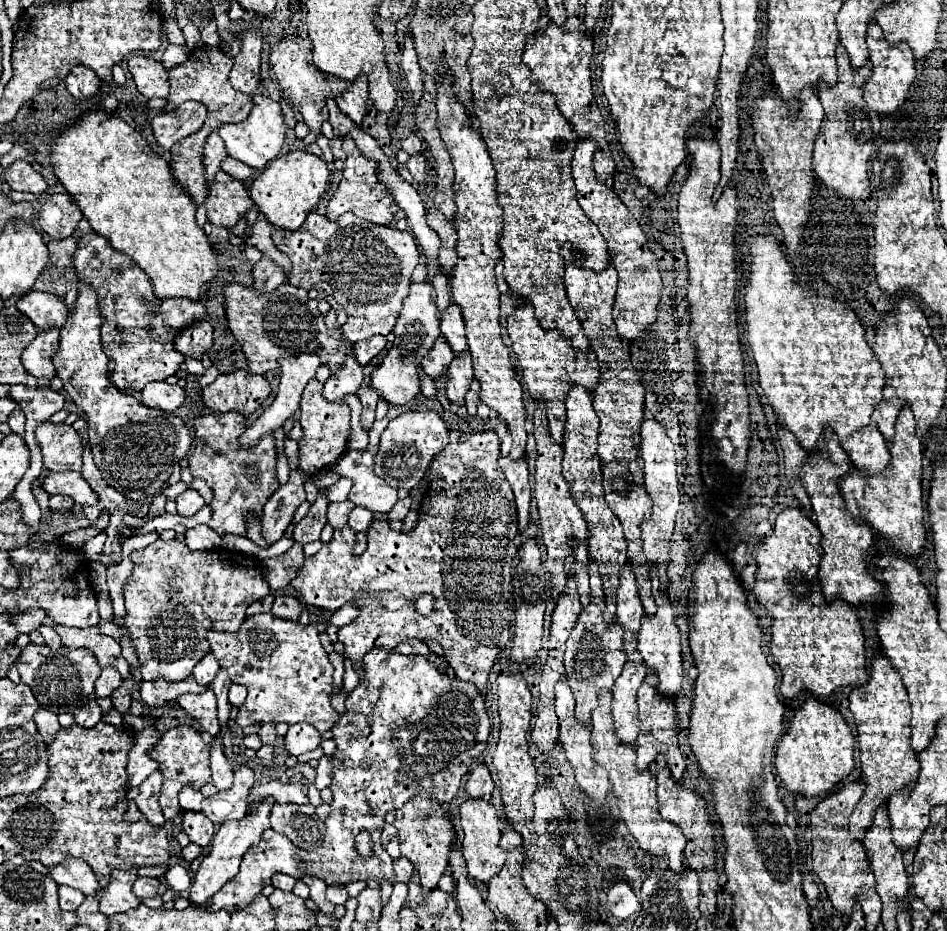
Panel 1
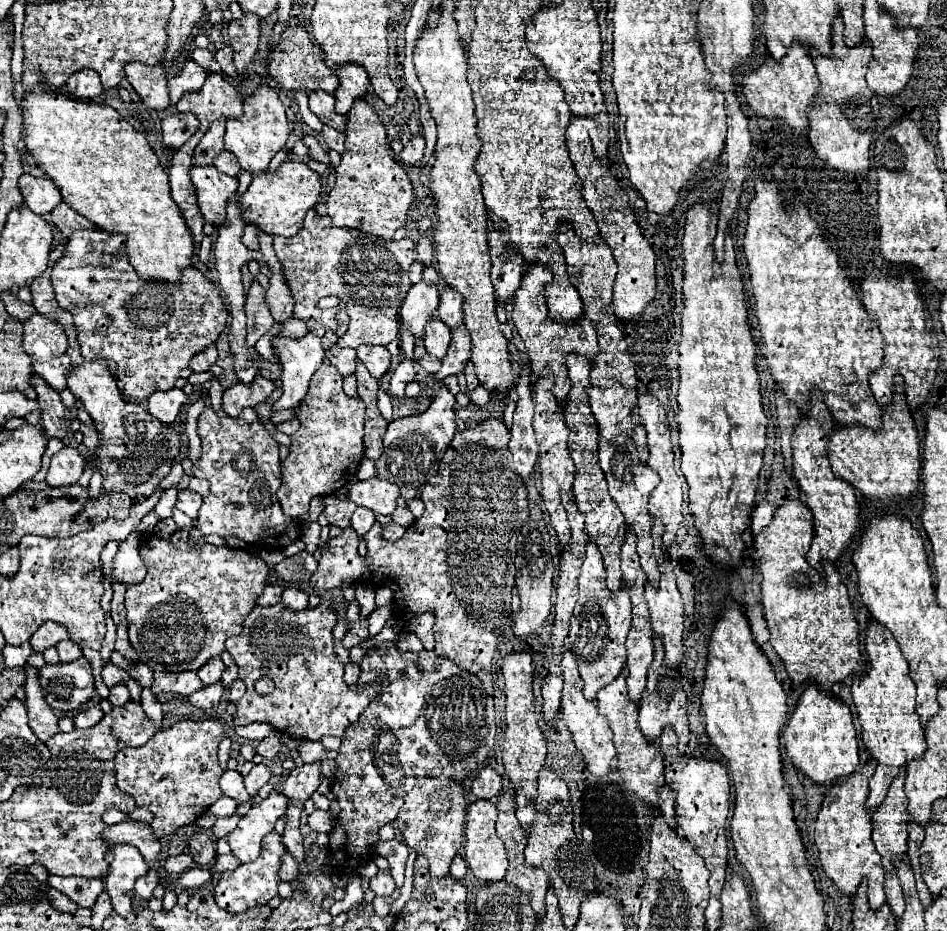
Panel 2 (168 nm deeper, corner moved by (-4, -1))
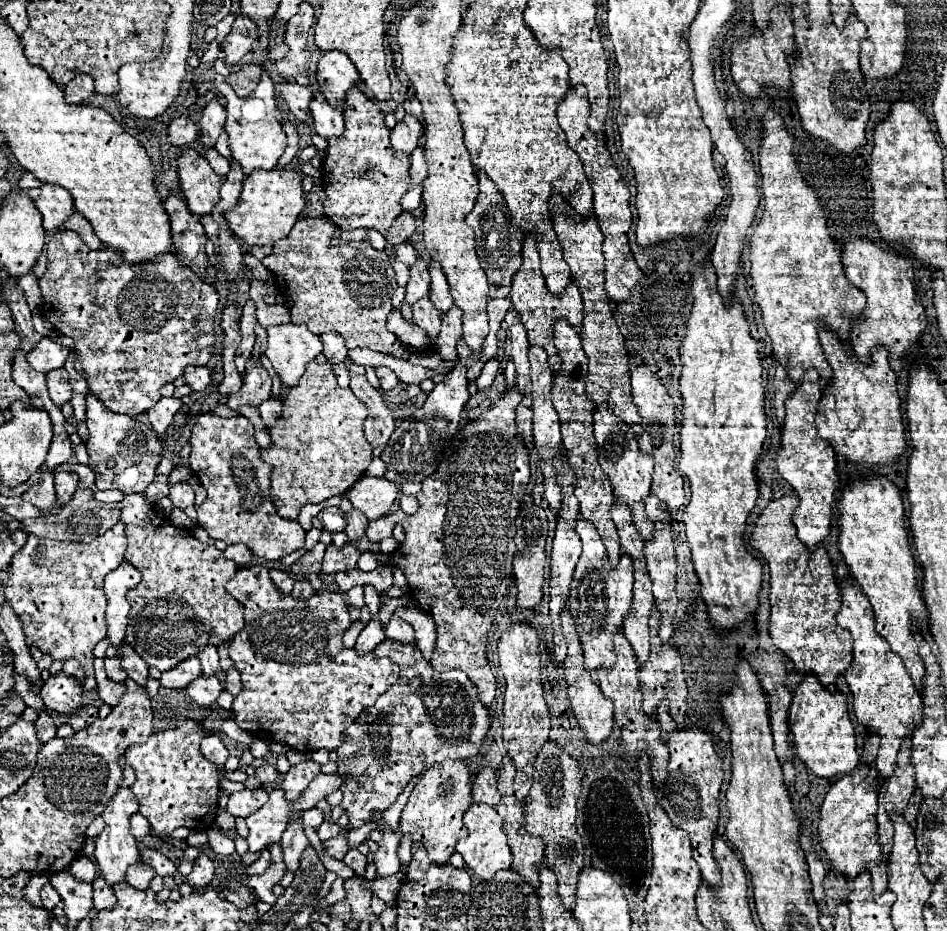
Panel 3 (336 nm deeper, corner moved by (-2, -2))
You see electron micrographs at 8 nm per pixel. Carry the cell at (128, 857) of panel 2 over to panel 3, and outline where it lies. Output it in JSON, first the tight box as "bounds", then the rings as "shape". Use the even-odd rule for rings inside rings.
{"bounds":[95,757,139,885],"shape":[[[125,757],[119,759],[119,765],[123,769],[123,781],[121,781],[117,793],[109,799],[105,811],[101,813],[101,817],[105,821],[105,829],[95,837],[95,847],[97,847],[95,849],[95,859],[97,859],[99,867],[101,867],[103,879],[107,879],[109,885],[115,885],[115,883],[123,881],[127,867],[139,863],[139,849],[137,849],[135,837],[129,831],[129,817],[139,811],[139,803],[135,801],[135,795],[129,789],[129,785],[133,785],[133,781],[135,781],[135,771],[131,769],[131,765],[127,765]]]}

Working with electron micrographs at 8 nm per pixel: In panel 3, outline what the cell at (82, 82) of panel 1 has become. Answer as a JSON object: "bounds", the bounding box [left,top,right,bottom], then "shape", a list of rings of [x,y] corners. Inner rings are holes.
{"bounds":[65,75,93,103],"shape":[[[75,75],[75,79],[71,79],[65,85],[65,101],[67,103],[83,103],[93,95],[93,79],[91,75]]]}

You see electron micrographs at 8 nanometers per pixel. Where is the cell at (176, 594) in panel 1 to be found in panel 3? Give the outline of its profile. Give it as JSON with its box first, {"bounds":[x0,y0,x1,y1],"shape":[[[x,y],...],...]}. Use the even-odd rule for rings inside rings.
{"bounds":[119,493,243,671],"shape":[[[143,493],[125,495],[121,501],[121,517],[119,521],[125,525],[127,535],[127,551],[123,559],[141,571],[141,583],[127,591],[127,601],[131,605],[129,625],[127,625],[127,643],[145,659],[147,667],[155,667],[159,671],[167,671],[181,663],[191,655],[199,655],[207,645],[219,645],[223,639],[231,639],[243,627],[243,605],[231,597],[225,589],[227,581],[239,569],[233,561],[223,557],[223,551],[211,547],[207,543],[197,541],[191,533],[183,533],[183,529],[173,527],[169,519],[157,513],[155,505],[151,505]]]}

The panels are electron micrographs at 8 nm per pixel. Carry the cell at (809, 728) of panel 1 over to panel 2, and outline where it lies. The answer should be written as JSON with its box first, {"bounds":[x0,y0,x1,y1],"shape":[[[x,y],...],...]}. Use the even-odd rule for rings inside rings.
{"bounds":[783,684,859,784],"shape":[[[815,684],[807,686],[803,696],[799,698],[797,708],[791,714],[789,724],[783,732],[783,740],[785,740],[785,752],[793,768],[801,770],[809,780],[817,784],[833,782],[841,776],[847,776],[859,764],[857,734],[849,708],[843,702],[829,698]]]}

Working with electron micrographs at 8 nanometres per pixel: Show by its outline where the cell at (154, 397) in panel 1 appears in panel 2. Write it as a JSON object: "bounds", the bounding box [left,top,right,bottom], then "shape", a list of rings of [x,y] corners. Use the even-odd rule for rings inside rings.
{"bounds":[147,388,187,424],"shape":[[[171,388],[169,392],[155,392],[147,398],[147,410],[153,418],[159,418],[165,424],[171,424],[181,406],[187,402],[187,394],[179,388]]]}

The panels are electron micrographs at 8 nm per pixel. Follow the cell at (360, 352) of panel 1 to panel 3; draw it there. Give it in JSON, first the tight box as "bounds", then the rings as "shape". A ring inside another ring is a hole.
{"bounds":[377,367,399,391],"shape":[[[379,367],[377,369],[377,377],[379,377],[379,383],[381,383],[383,391],[391,391],[391,389],[395,389],[399,385],[397,375],[391,369],[387,369],[387,367]]]}

